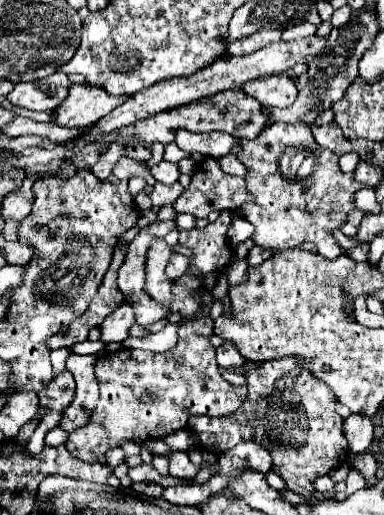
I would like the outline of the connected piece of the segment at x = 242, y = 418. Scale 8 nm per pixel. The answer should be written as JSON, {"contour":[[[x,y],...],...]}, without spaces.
{"contour":[[[297,358],[265,362],[259,370],[251,370],[245,376],[249,382],[249,396],[243,408],[229,418],[193,416],[189,428],[199,434],[201,446],[213,454],[215,448],[225,452],[243,440],[255,438],[267,438],[267,442],[279,446],[283,444],[285,448],[271,450],[275,458],[273,470],[285,480],[289,490],[309,498],[313,492],[313,480],[341,466],[349,454],[347,438],[343,434],[343,418],[335,412],[337,398],[333,398],[333,392],[323,382],[317,382]]]}

